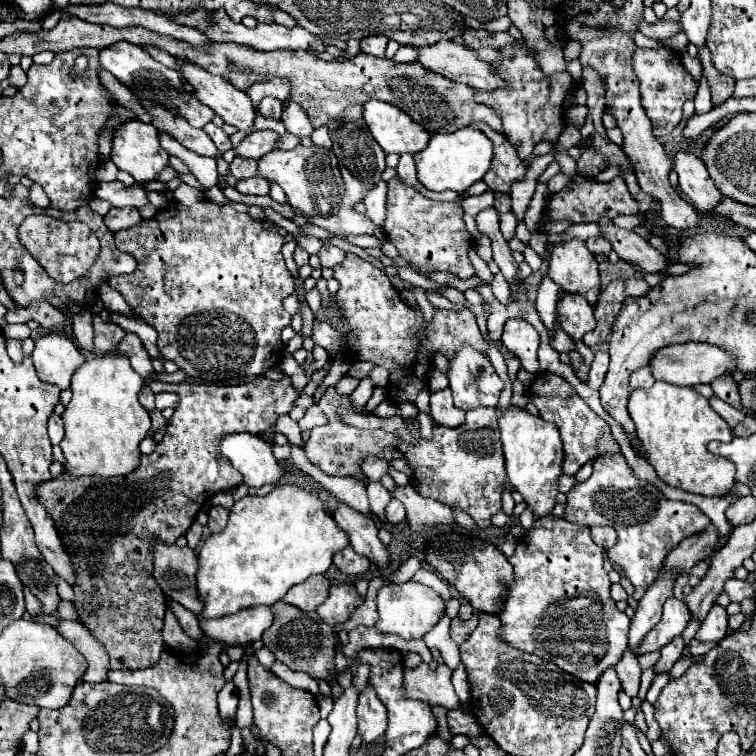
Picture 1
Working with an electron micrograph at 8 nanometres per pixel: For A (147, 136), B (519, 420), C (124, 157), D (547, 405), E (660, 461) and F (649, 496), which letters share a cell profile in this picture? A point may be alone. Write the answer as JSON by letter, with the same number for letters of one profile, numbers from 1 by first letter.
{"A":1,"B":2,"C":1,"D":3,"E":4,"F":5}

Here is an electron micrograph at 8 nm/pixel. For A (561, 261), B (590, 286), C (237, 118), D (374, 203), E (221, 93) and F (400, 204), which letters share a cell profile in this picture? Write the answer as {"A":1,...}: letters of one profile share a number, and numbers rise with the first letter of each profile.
{"A":1,"B":1,"C":2,"D":3,"E":2,"F":4}

